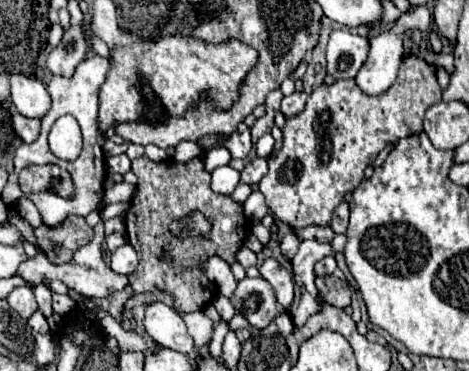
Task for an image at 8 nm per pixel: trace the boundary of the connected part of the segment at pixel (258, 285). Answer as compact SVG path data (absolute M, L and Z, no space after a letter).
M262 278L240 280L232 298L232 306L244 314L246 320L258 330L266 328L282 312L274 290Z

